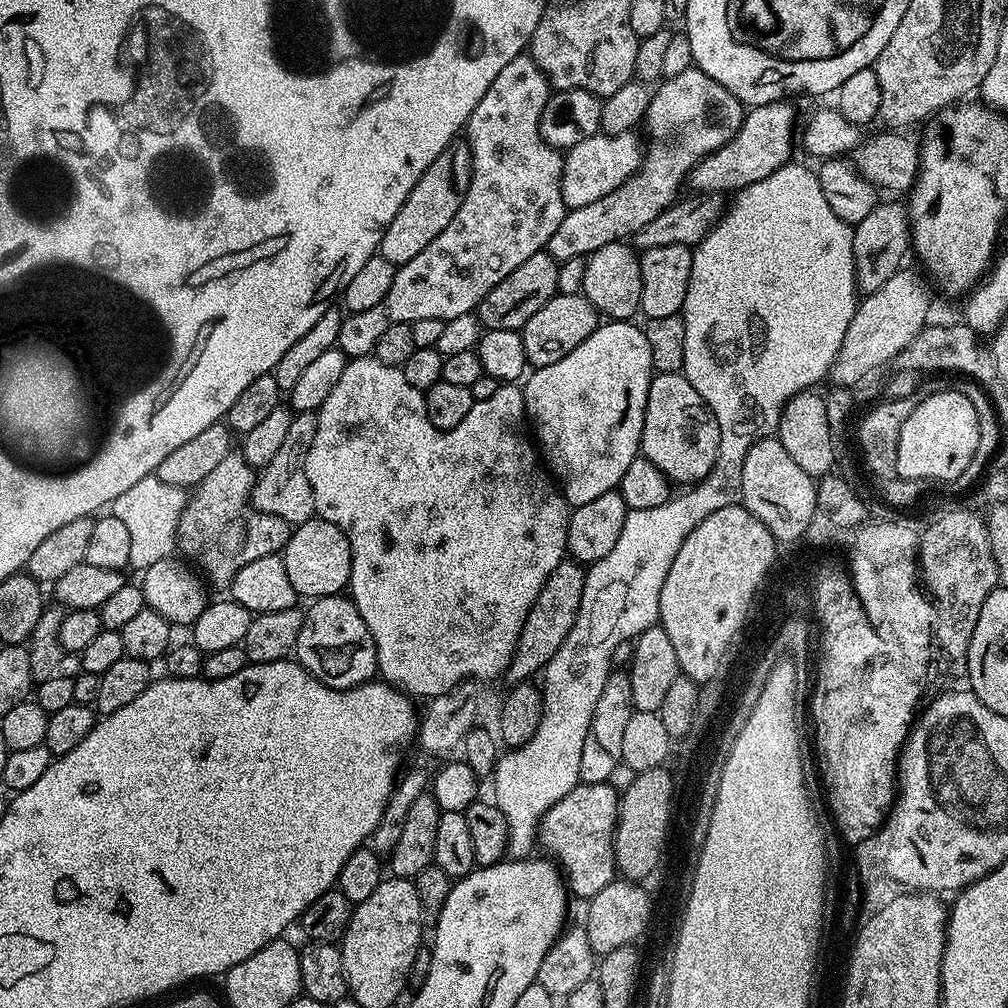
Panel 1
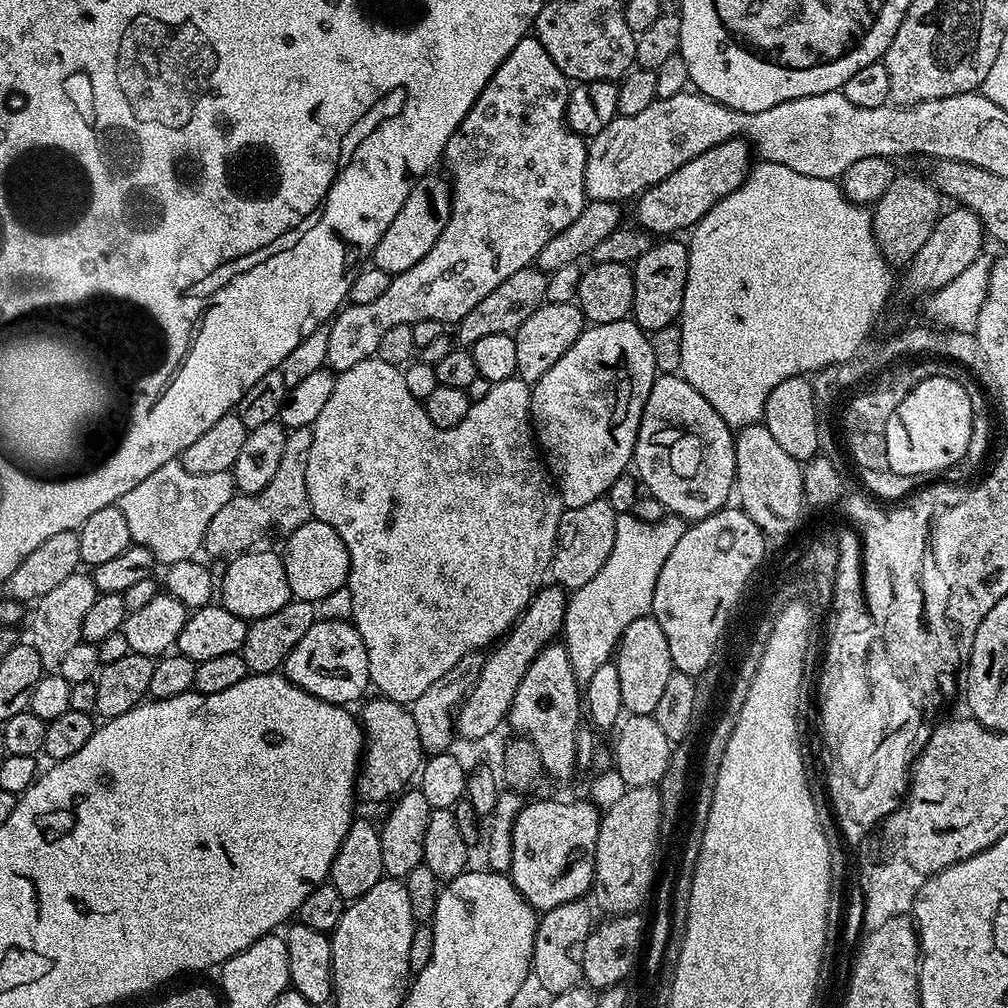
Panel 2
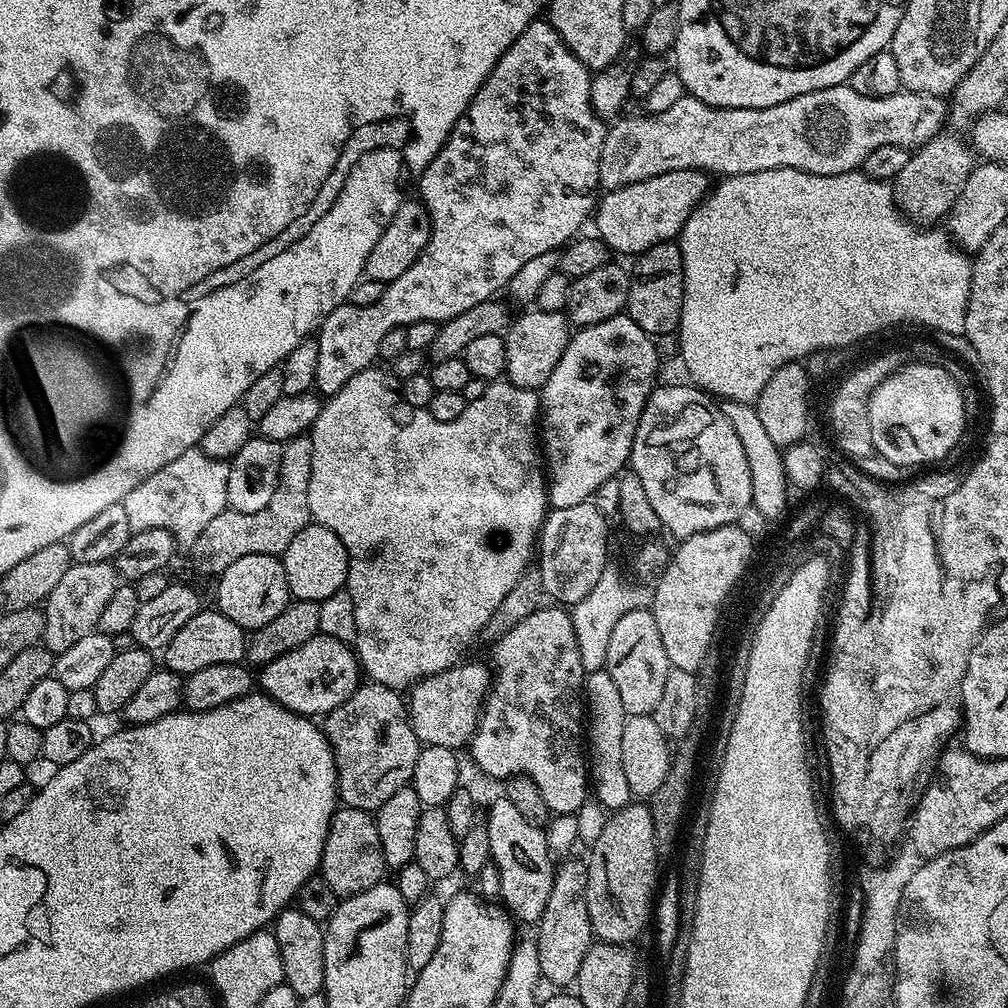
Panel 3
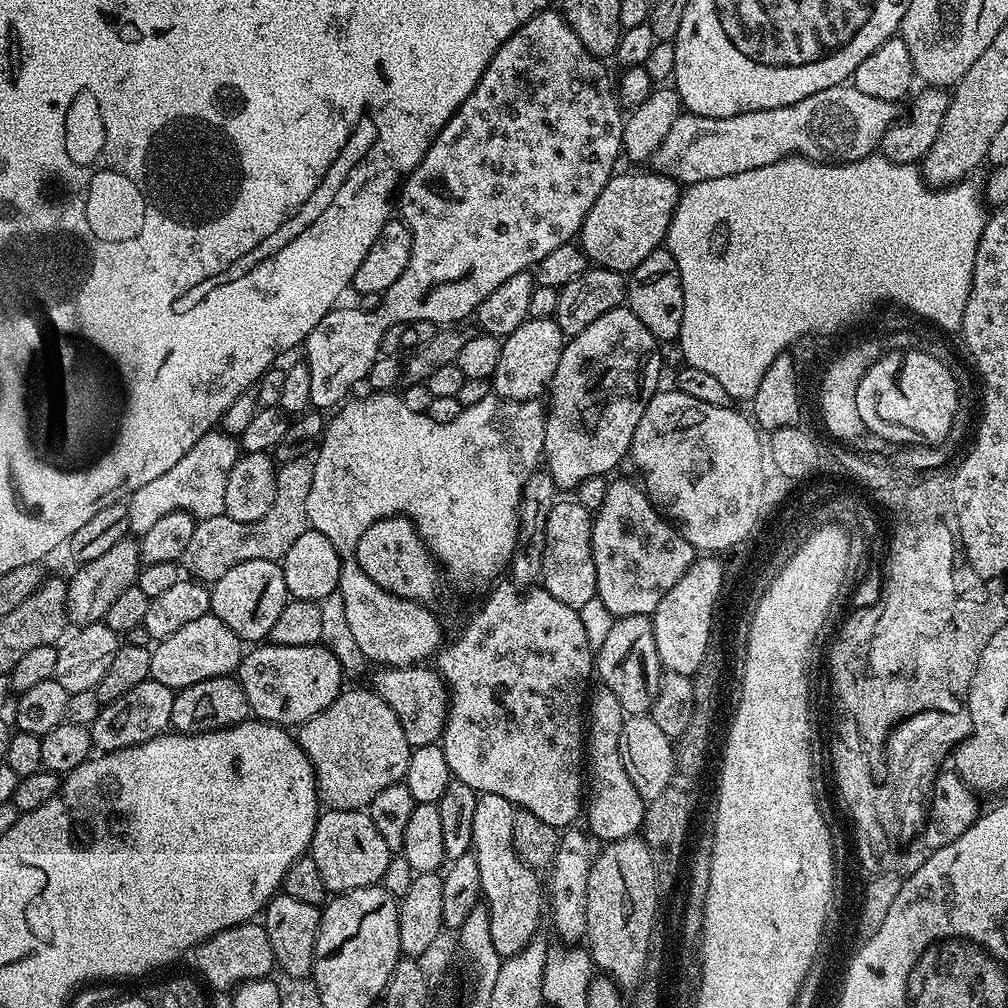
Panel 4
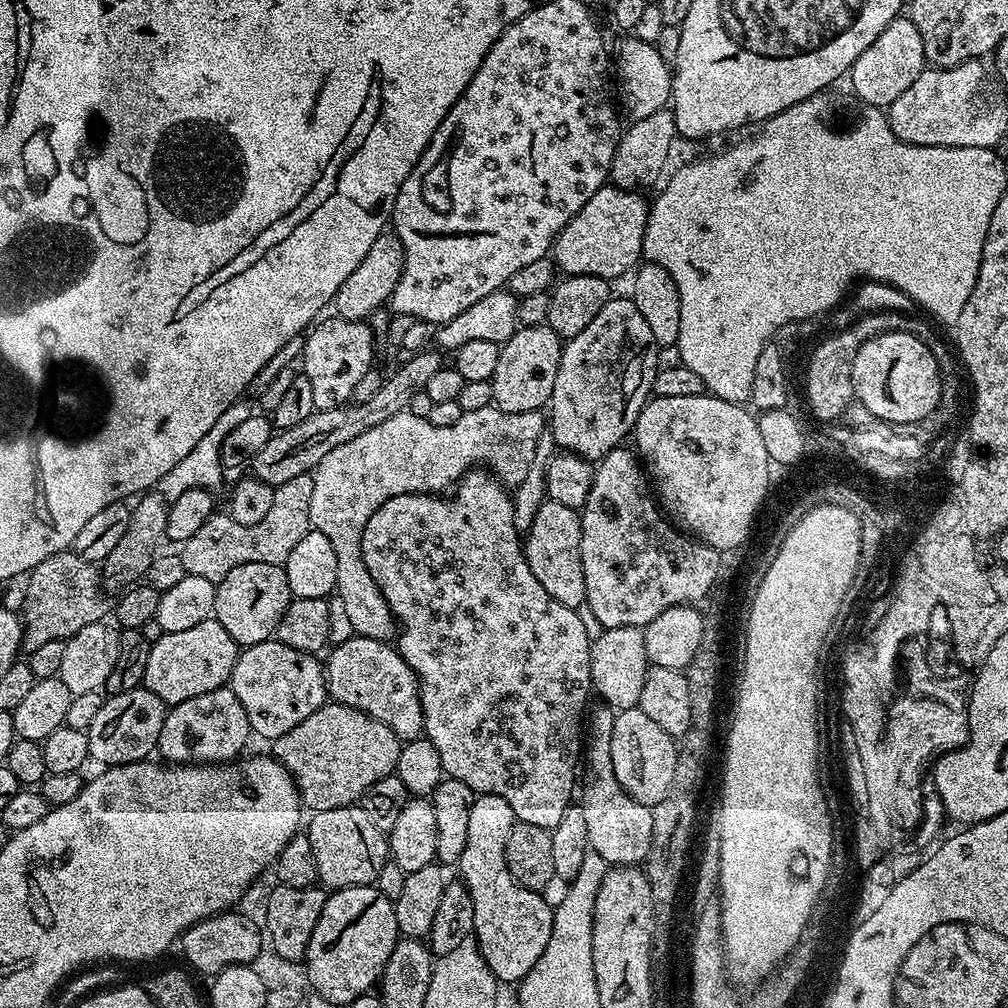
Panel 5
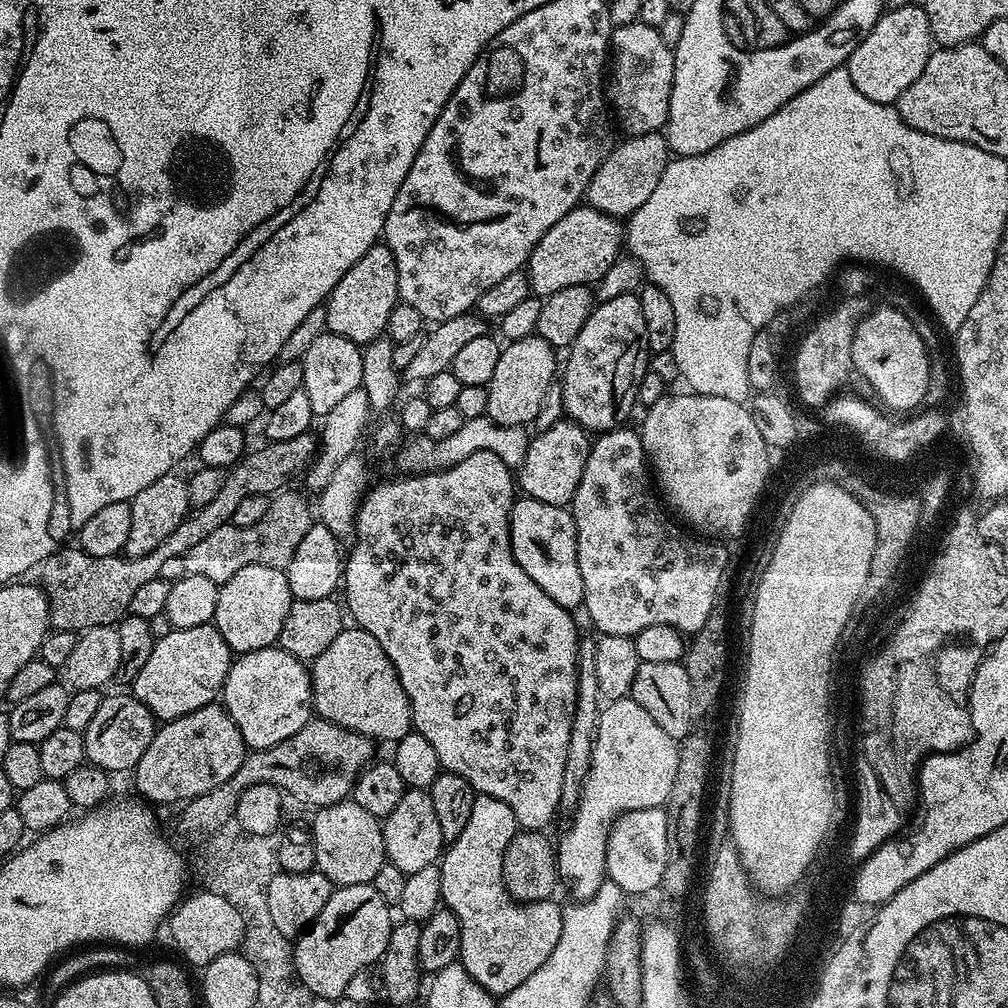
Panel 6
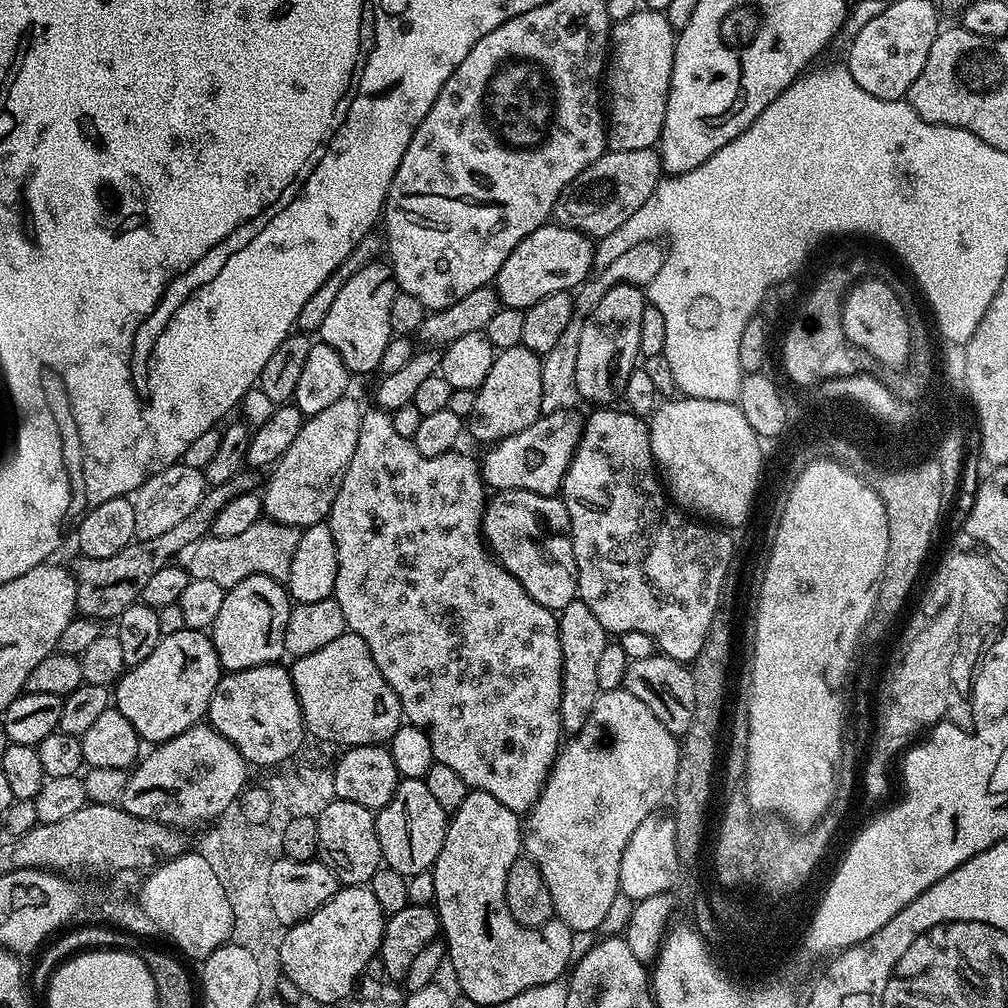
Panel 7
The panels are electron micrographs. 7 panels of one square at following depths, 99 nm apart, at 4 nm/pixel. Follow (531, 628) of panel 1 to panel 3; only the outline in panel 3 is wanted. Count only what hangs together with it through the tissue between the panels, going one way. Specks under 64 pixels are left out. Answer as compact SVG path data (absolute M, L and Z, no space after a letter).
M461 662L436 676L426 676L412 685L406 703L409 721L421 745L463 749L471 741L480 721L480 710L492 687L493 669L487 663Z

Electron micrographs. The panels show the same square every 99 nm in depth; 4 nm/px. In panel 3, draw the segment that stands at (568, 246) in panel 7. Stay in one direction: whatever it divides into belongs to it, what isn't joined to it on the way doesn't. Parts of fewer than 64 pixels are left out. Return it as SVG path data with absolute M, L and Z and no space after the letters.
M670 170L642 182L627 184L605 191L594 209L595 235L613 253L635 258L659 244L667 244L679 237L688 215L699 206L710 191L709 173L694 170Z

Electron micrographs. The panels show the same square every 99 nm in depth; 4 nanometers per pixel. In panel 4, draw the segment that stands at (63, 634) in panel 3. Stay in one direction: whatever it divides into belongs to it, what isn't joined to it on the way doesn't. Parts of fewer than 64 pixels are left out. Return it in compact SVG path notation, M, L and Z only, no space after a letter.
M125 538L118 542L118 546L106 550L106 554L94 558L94 562L86 562L79 565L73 574L72 580L67 581L68 586L68 624L72 626L83 626L87 624L101 623L106 614L106 610L110 610L110 606L114 606L118 594L122 594L122 590L133 587L137 583L136 575L142 569L142 561L140 558L140 546L135 539Z

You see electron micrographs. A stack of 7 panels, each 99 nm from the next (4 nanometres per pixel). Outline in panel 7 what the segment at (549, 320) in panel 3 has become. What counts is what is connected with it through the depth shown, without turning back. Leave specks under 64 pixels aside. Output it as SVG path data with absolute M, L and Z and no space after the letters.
M523 346L496 353L494 366L486 374L486 382L476 393L474 414L466 424L466 432L476 440L495 442L518 434L541 416L542 366L541 357Z

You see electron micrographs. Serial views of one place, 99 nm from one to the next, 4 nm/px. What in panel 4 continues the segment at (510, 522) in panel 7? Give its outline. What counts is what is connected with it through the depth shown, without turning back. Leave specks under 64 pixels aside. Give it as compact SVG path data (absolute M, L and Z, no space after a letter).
M557 499L546 519L545 558L540 575L543 591L549 592L558 602L579 610L586 602L597 599L594 554L592 553L593 513L575 499Z

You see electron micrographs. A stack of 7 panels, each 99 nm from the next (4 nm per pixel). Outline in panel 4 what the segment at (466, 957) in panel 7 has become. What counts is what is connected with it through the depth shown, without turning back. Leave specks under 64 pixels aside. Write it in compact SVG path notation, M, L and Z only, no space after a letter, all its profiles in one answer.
M489 792L478 795L478 806L474 810L474 842L472 851L476 854L478 862L478 878L480 879L480 891L486 901L486 907L490 914L490 934L494 942L494 950L502 958L518 954L530 942L530 938L537 935L536 911L542 908L542 880L531 867L520 859L512 844L512 831L514 830L514 806L502 794L490 794Z

